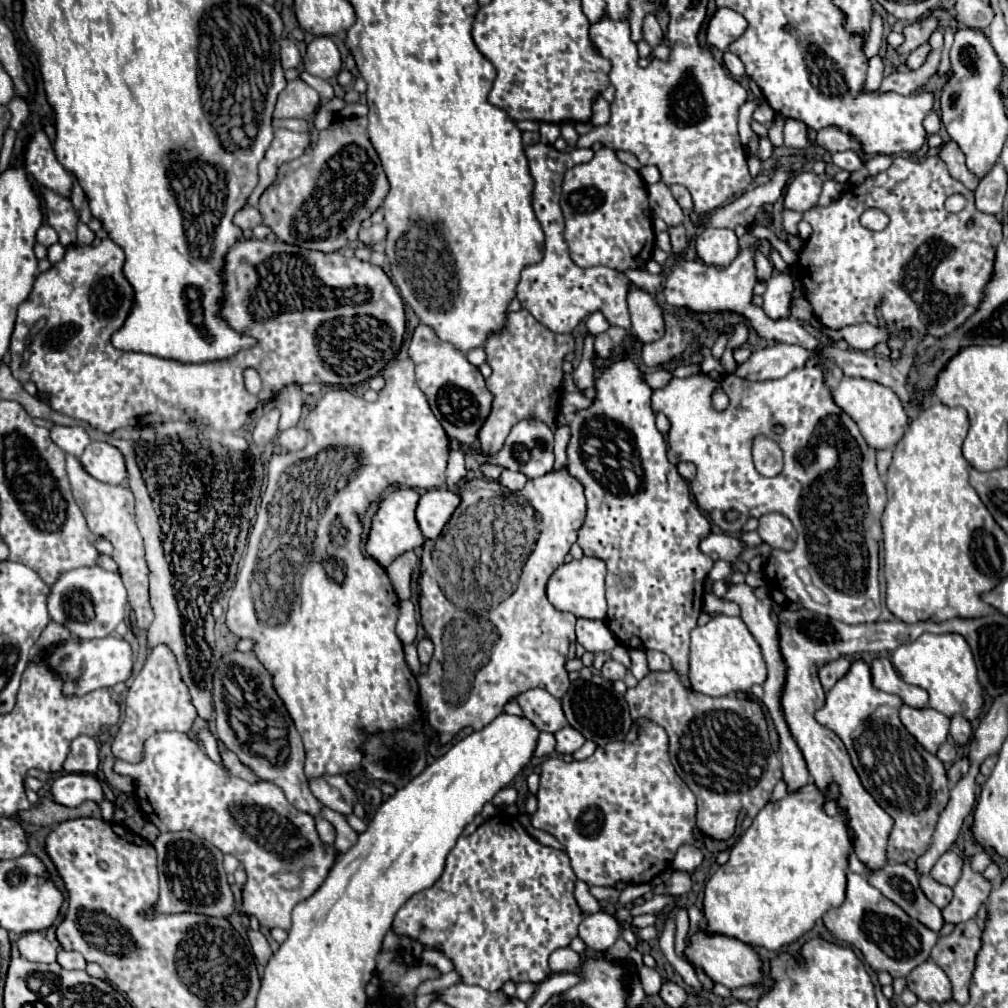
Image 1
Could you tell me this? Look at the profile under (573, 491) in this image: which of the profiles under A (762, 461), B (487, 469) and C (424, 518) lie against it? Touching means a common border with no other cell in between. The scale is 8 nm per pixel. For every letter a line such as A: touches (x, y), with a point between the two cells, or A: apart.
A: apart
B: touches (490, 480)
C: touches (448, 520)

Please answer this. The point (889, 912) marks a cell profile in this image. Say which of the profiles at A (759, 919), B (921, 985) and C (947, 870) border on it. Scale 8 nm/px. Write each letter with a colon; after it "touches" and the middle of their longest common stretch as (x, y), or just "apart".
A: touches (844, 896)
B: touches (915, 967)
C: apart

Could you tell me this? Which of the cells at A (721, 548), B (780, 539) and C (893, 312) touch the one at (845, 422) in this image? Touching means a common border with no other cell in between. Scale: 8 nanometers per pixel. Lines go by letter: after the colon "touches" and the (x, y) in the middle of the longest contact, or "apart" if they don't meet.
A: touches (727, 533)
B: touches (788, 519)
C: apart

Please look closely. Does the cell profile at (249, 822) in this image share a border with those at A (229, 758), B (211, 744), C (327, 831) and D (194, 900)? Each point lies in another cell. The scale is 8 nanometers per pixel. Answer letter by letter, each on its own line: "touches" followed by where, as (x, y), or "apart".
A: touches (237, 776)
B: touches (209, 756)
C: touches (318, 835)
D: touches (197, 836)

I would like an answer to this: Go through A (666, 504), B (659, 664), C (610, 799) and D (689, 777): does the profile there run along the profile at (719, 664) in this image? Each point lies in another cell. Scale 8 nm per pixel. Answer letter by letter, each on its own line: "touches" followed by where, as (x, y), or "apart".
A: touches (688, 656)
B: apart
C: apart
D: touches (712, 696)

